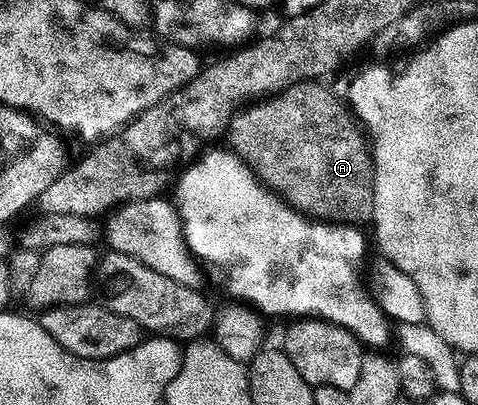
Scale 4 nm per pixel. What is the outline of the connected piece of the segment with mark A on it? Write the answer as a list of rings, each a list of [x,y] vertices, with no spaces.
[[[322,83],[290,85],[287,89],[281,89],[279,93],[269,96],[267,99],[261,99],[239,110],[236,116],[233,117],[232,122],[228,124],[226,141],[229,141],[227,144],[230,146],[231,152],[237,153],[251,167],[256,178],[263,185],[267,185],[276,197],[287,202],[297,213],[303,213],[309,219],[315,219],[325,223],[343,223],[360,227],[363,226],[363,221],[364,224],[371,222],[372,212],[374,211],[374,187],[372,186],[372,154],[370,152],[370,145],[366,140],[365,134],[362,132],[361,126],[358,124],[357,118],[350,112],[349,106],[341,98],[340,102],[326,86],[318,84]]]

